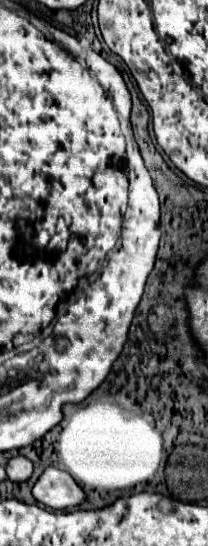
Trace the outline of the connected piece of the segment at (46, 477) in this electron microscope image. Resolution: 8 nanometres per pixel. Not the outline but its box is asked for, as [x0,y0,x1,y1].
[33,468,85,510]

